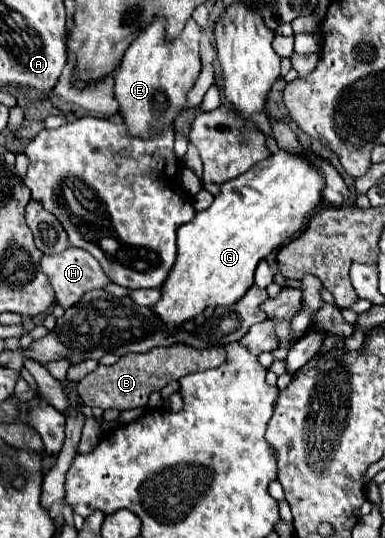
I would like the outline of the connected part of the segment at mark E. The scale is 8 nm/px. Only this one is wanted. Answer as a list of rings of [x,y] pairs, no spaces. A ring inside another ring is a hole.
[[[158,19],[150,27],[142,29],[138,39],[126,49],[118,73],[114,75],[114,97],[120,105],[118,115],[122,117],[130,137],[150,139],[154,133],[172,125],[180,109],[186,105],[186,95],[194,87],[200,75],[200,41],[202,29],[188,19],[184,31],[174,41],[164,39],[164,21]]]

